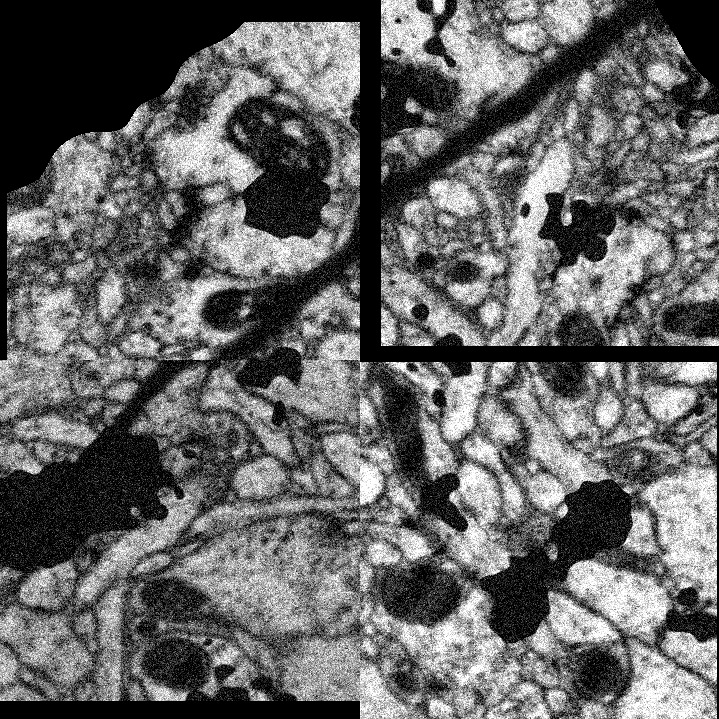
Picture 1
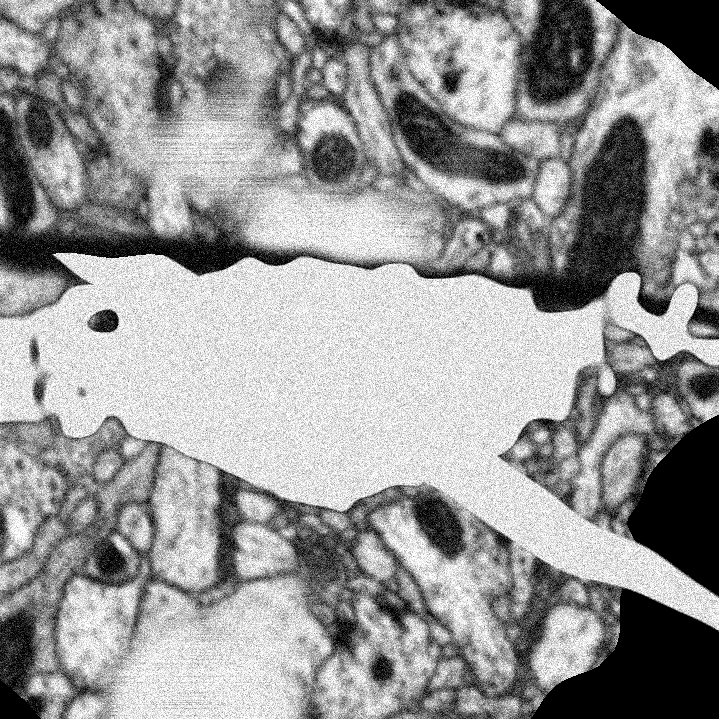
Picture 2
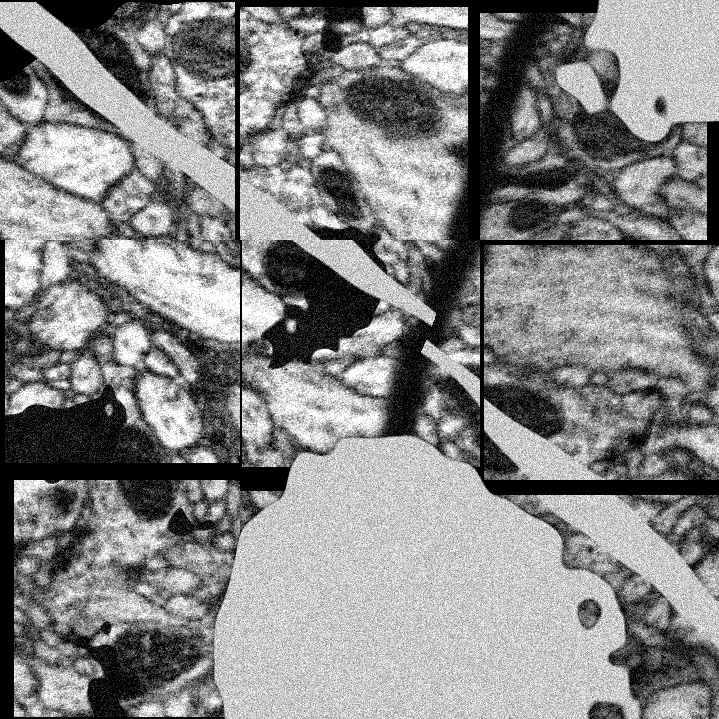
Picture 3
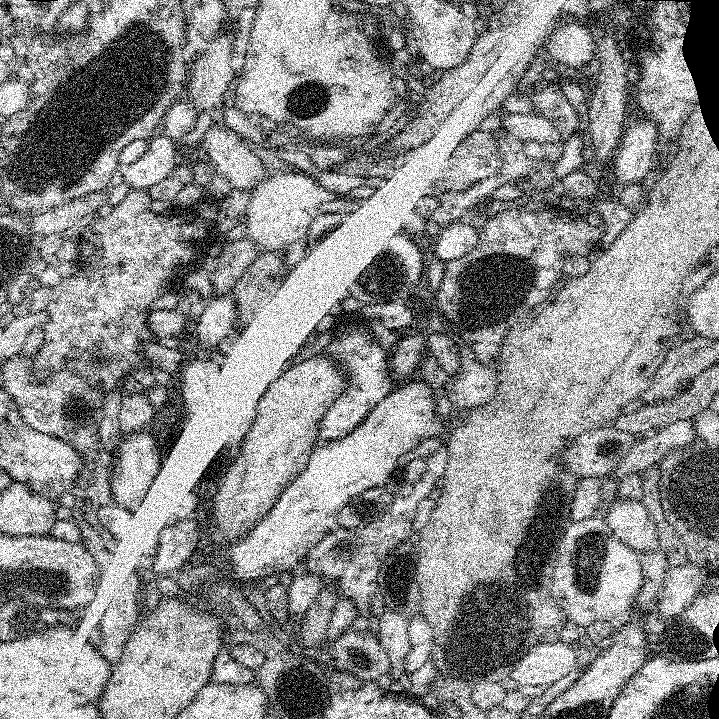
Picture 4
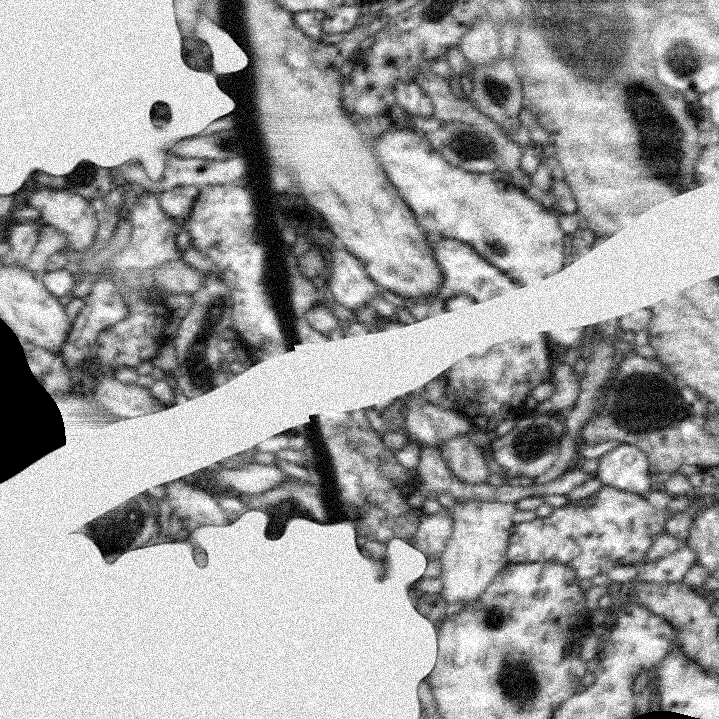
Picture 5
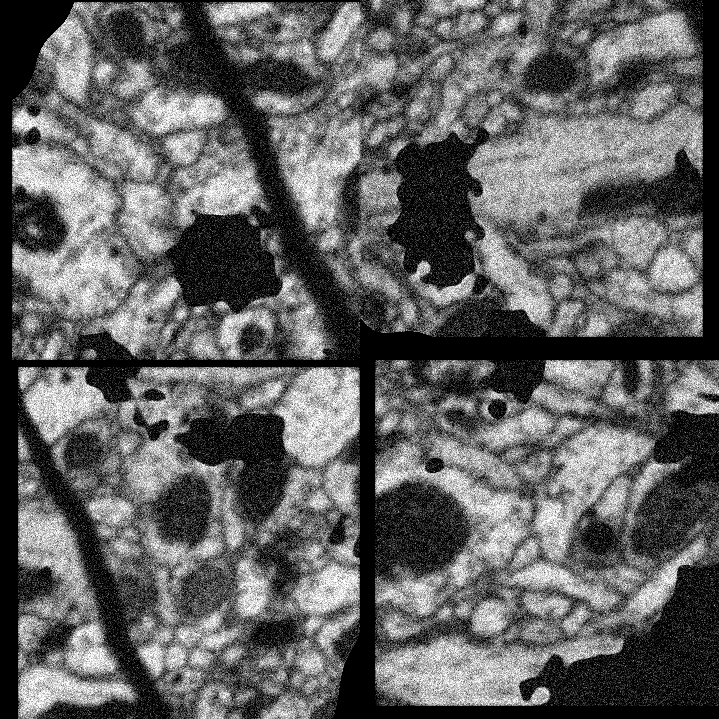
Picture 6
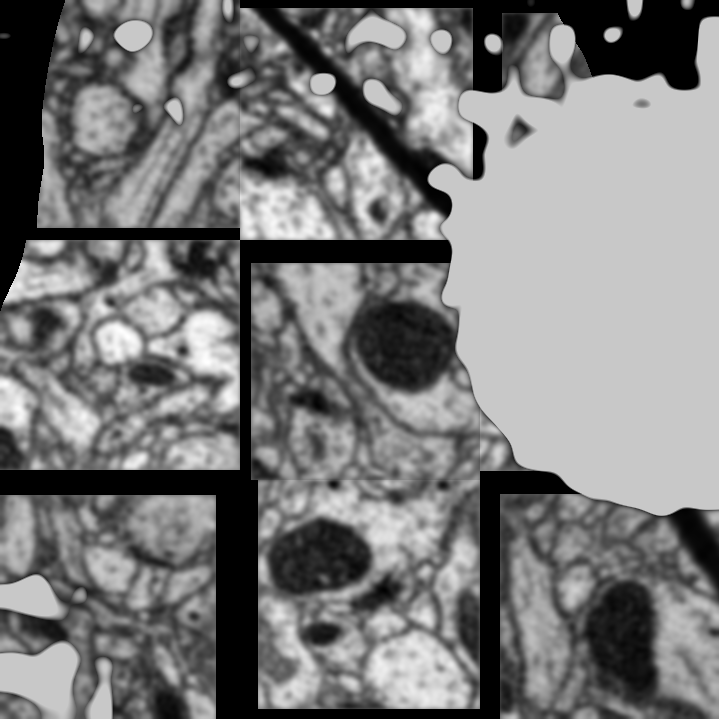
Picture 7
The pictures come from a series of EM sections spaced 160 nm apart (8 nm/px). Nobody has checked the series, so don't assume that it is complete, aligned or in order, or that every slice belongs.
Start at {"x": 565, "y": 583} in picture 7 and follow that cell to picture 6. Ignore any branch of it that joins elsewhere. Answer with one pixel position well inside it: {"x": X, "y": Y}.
{"x": 545, "y": 604}

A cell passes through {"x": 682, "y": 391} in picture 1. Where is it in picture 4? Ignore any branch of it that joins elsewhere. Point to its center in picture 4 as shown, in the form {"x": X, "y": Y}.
{"x": 20, "y": 511}

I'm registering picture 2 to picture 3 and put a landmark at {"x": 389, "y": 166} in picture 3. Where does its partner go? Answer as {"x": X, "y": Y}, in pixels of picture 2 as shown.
{"x": 15, "y": 302}

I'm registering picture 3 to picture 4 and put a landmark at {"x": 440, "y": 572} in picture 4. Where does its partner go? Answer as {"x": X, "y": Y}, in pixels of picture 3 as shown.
{"x": 392, "y": 199}

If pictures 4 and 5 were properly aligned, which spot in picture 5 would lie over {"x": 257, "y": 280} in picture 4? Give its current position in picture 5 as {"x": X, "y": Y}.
{"x": 441, "y": 427}

